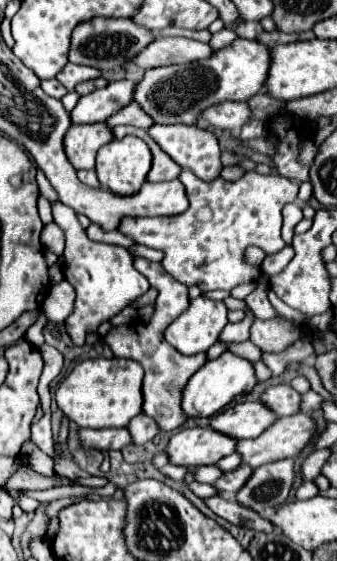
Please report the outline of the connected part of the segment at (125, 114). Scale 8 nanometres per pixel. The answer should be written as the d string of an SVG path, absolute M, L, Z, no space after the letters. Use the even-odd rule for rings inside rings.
M131 102L131 104L127 104L127 108L121 108L113 116L109 116L105 120L105 124L109 128L113 128L117 124L131 124L131 126L137 126L137 128L143 128L145 130L145 128L149 128L153 124L153 120L139 108L139 104Z

